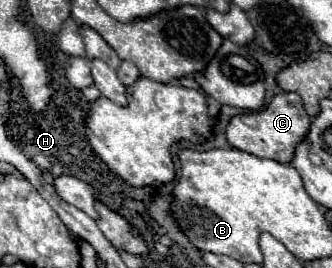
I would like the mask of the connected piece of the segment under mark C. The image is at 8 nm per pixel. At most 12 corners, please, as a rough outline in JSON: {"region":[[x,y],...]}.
{"region":[[298,93],[232,117],[234,149],[290,163],[310,117]]}

